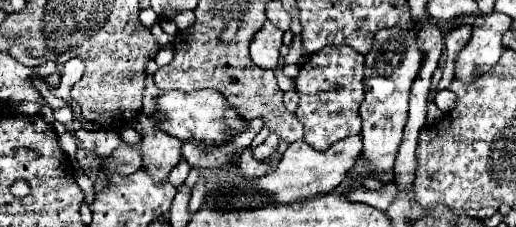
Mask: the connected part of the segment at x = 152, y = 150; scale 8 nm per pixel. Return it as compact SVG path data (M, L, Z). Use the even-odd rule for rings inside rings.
M150 128L150 132L142 136L138 152L144 162L140 170L144 170L156 184L166 182L170 170L184 158L182 140L172 138L156 128Z

